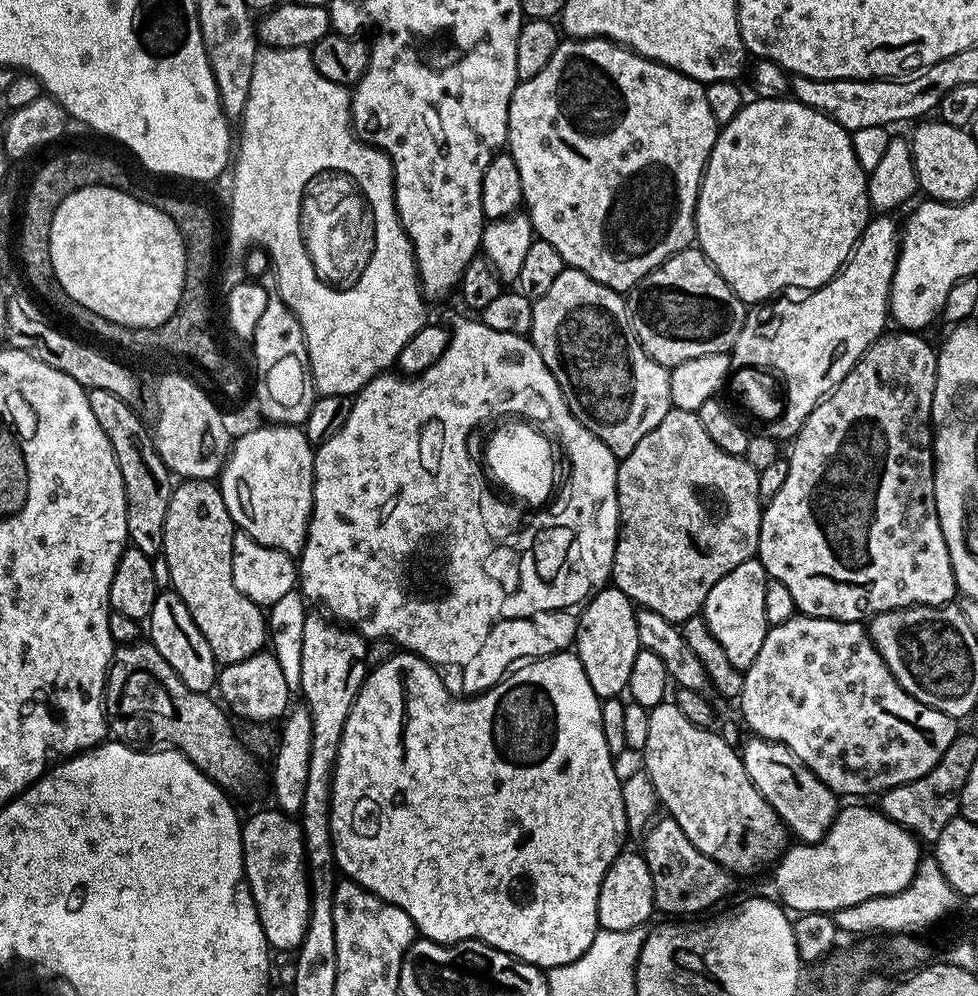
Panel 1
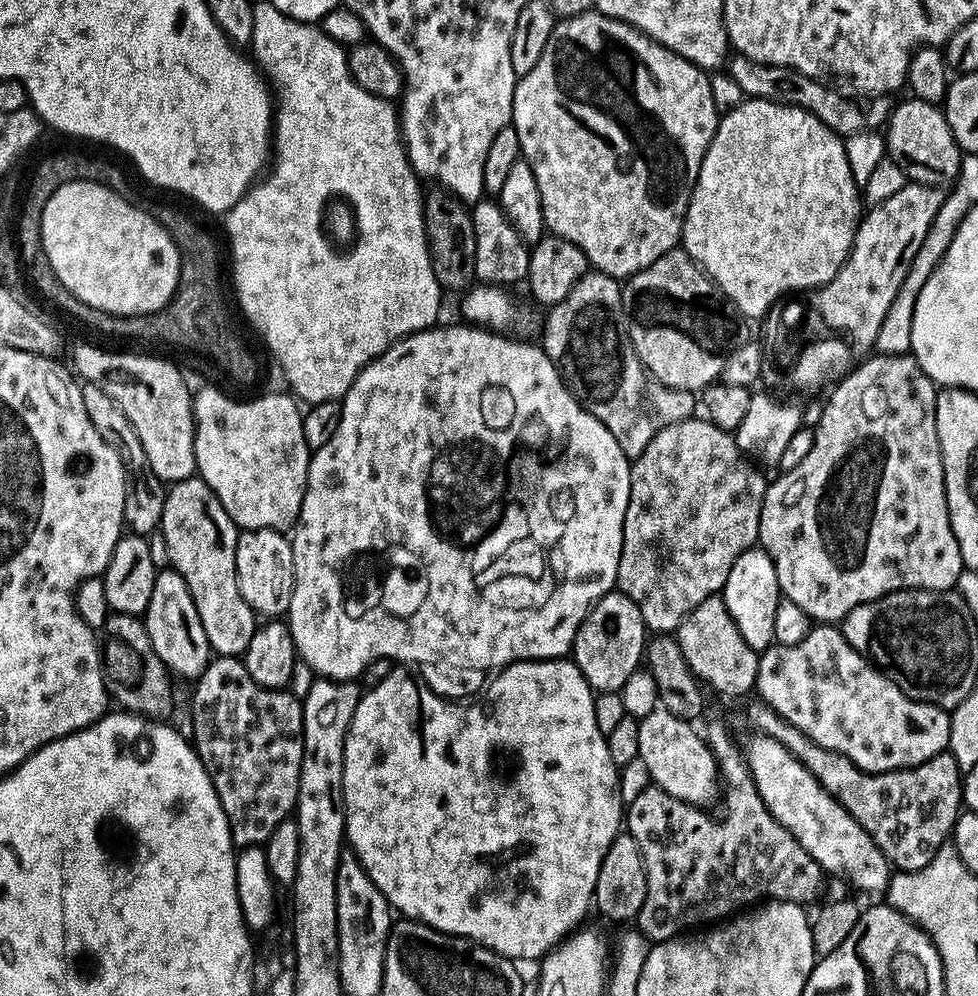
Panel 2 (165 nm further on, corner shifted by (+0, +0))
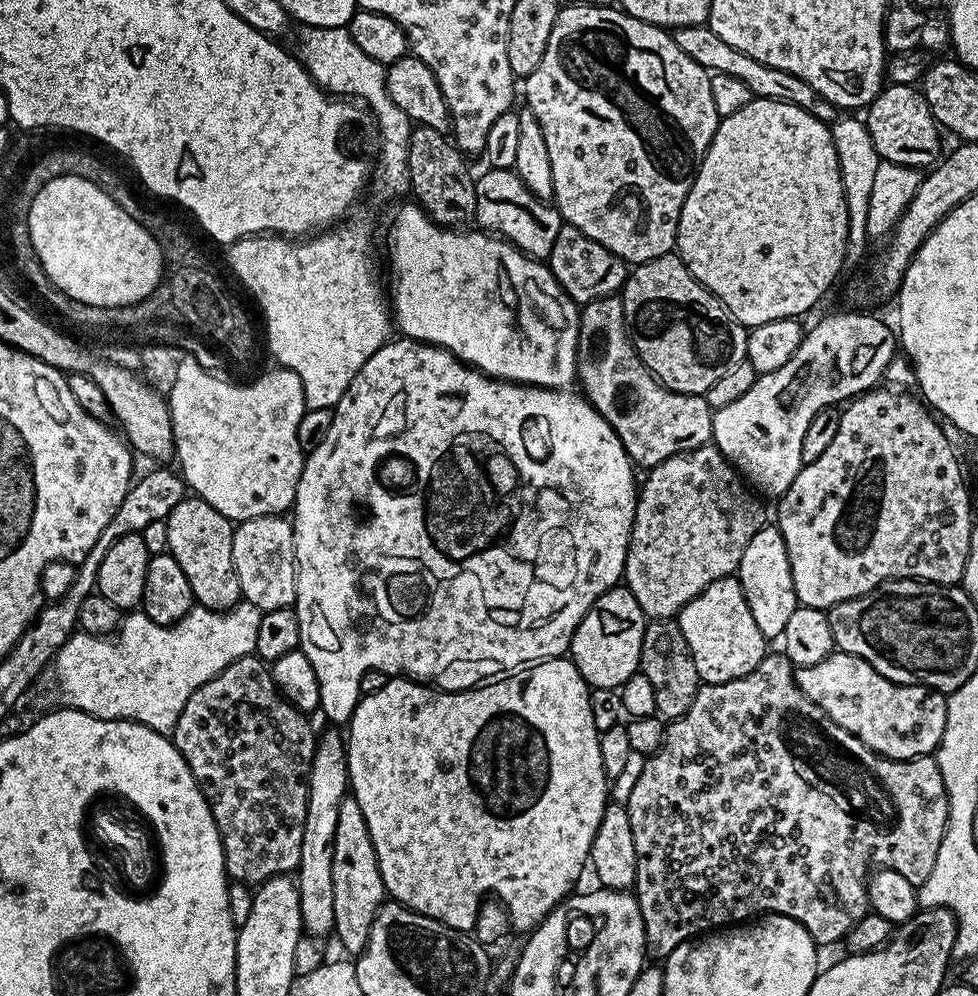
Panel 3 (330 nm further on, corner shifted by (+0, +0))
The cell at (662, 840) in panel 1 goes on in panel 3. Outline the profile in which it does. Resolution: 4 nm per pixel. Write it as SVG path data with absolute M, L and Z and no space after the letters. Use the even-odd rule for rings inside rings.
M782 654L765 655L757 668L734 682L701 683L690 710L665 727L664 743L645 759L642 774L638 774L638 782L634 782L634 790L630 790L626 807L630 814L630 830L634 834L634 850L638 858L634 895L642 910L644 943L649 953L657 952L660 958L668 956L670 950L682 942L761 914L794 918L818 946L836 944L839 940L841 943L848 931L870 911L866 883L870 869L873 866L889 868L902 874L906 882L917 886L926 882L926 878L930 878L930 870L934 870L934 858L938 854L938 846L942 846L942 834L948 821L948 795L942 770L938 770L935 759L932 756L921 756L914 760L888 760L870 750L870 746L854 738L854 734L842 730L842 726L835 724L818 705L806 698L806 694L802 694L796 685L794 665ZM859 800L864 803L864 816L859 816L852 809L852 804Z

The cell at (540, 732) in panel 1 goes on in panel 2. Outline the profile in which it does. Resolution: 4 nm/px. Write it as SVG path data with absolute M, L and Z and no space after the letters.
M557 658L551 660L549 664L520 664L520 668L512 668L512 672L504 672L500 680L496 680L496 688L492 688L492 696L488 697L486 702L480 703L480 708L444 708L440 701L428 696L424 692L424 684L420 683L417 678L411 677L395 666L378 682L378 686L367 689L361 695L358 706L354 710L354 718L348 727L346 742L344 743L344 773L342 774L342 786L344 787L344 834L346 837L347 847L356 855L358 862L366 870L366 874L378 886L378 890L386 897L389 905L401 917L410 920L419 920L421 924L428 924L440 932L447 932L449 936L464 936L474 943L482 945L484 948L496 952L499 956L507 956L513 962L520 960L539 961L548 955L569 934L577 931L585 923L584 915L587 914L588 908L593 907L594 897L596 894L596 883L598 882L598 870L602 870L602 858L606 858L606 850L614 842L614 838L621 835L622 832L622 801L620 799L620 773L618 765L610 758L608 741L598 730L598 722L594 722L594 702L596 697L594 690L586 682L586 678L581 674L580 668L571 659Z

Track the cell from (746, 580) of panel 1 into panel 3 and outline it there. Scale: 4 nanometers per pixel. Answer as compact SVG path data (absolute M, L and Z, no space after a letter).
M765 526L750 538L750 546L746 546L746 554L742 554L742 562L738 569L738 579L742 586L742 594L746 594L746 606L750 606L750 614L754 614L754 622L758 630L766 638L783 637L786 621L798 606L794 578L790 574L790 558L786 554L786 542L780 529Z

